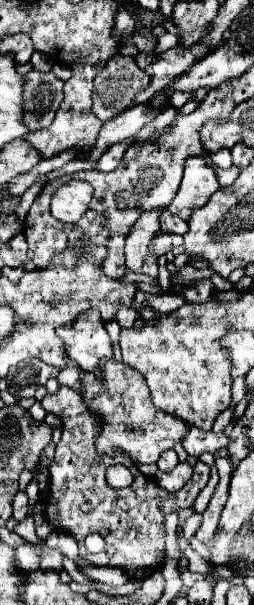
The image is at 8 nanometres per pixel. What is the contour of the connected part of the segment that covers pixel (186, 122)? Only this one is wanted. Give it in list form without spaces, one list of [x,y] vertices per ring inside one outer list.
[[[231,82],[224,83],[227,85],[220,85],[211,90],[213,95],[207,94],[202,100],[202,104],[192,114],[188,114],[180,120],[176,118],[172,128],[168,132],[164,132],[158,142],[146,142],[146,144],[140,142],[140,144],[130,146],[114,172],[108,172],[108,174],[84,172],[82,180],[86,180],[94,186],[94,196],[86,214],[75,224],[62,225],[54,217],[47,217],[48,202],[50,202],[52,194],[64,184],[66,178],[58,178],[58,180],[50,182],[48,186],[44,186],[42,194],[34,200],[32,208],[24,220],[24,236],[29,249],[28,258],[36,264],[36,268],[46,268],[56,252],[62,252],[69,246],[80,248],[82,244],[101,244],[108,248],[108,258],[102,264],[104,272],[108,272],[108,276],[122,278],[126,272],[124,252],[126,235],[111,233],[104,225],[109,225],[108,219],[119,220],[120,212],[126,211],[125,208],[146,208],[146,210],[148,208],[166,208],[172,202],[172,198],[176,196],[178,186],[180,186],[184,160],[188,156],[198,156],[204,152],[204,146],[200,142],[200,130],[202,130],[206,118],[228,118],[230,112],[234,110],[234,106],[238,105],[238,102],[234,100],[234,88]]]

